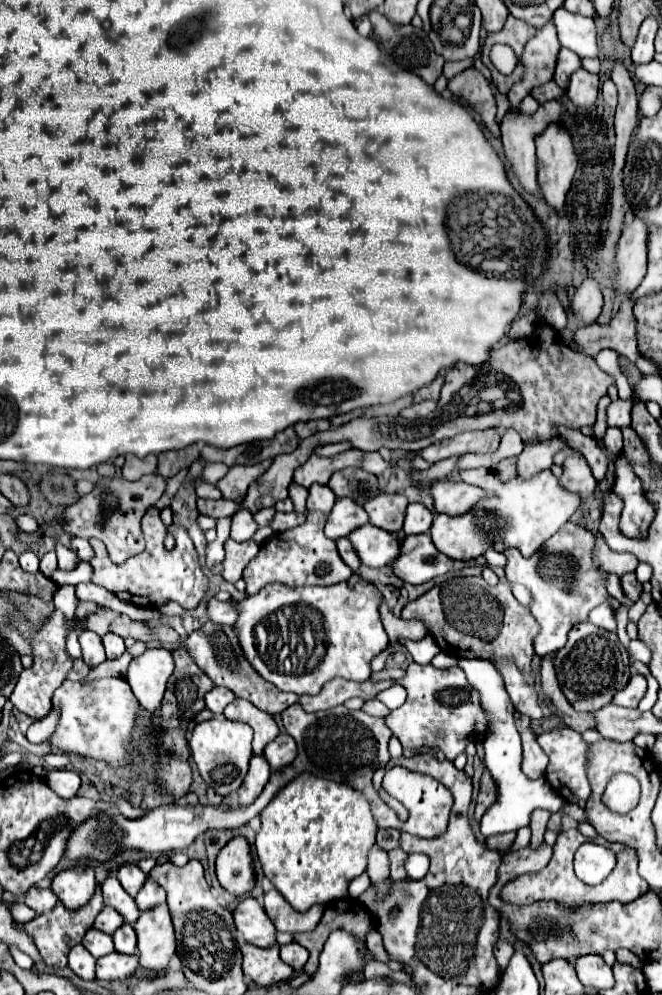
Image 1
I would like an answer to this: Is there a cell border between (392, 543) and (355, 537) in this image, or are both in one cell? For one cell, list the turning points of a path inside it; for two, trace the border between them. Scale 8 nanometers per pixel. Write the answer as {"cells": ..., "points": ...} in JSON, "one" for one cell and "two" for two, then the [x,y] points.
{"cells":"one","points":[[376,542]]}

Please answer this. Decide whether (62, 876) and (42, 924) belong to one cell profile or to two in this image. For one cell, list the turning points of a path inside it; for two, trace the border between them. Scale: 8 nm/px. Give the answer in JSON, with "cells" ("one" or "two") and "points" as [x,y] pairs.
{"cells":"two","points":[[58,902],[64,903],[72,910],[80,909],[80,906],[86,905],[89,902],[98,885]]}

